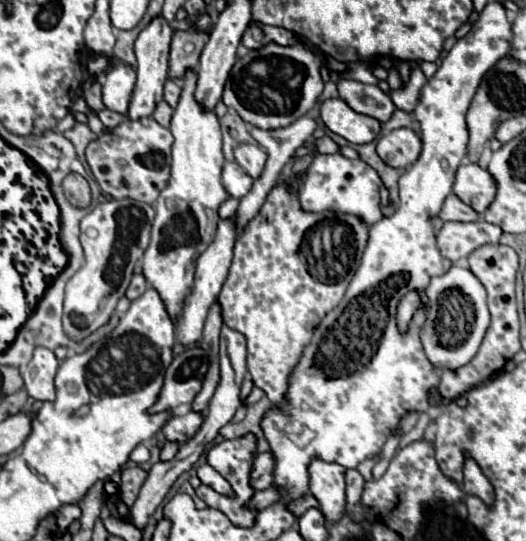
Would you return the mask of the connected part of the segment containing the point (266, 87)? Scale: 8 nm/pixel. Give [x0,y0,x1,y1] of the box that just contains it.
[223,43,323,129]

